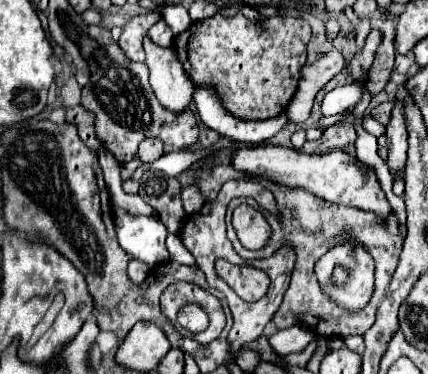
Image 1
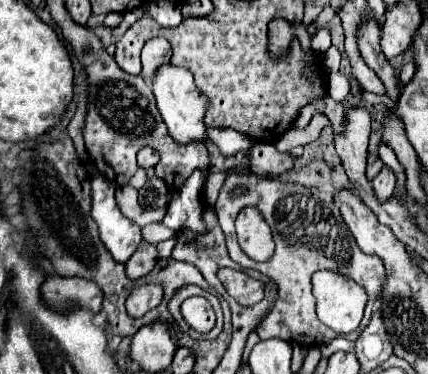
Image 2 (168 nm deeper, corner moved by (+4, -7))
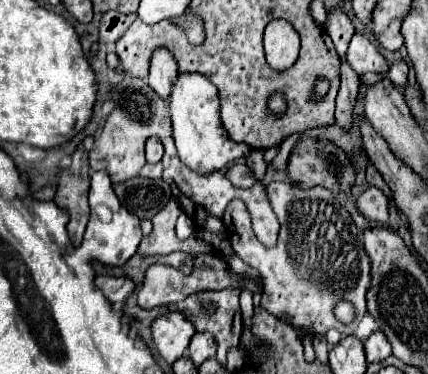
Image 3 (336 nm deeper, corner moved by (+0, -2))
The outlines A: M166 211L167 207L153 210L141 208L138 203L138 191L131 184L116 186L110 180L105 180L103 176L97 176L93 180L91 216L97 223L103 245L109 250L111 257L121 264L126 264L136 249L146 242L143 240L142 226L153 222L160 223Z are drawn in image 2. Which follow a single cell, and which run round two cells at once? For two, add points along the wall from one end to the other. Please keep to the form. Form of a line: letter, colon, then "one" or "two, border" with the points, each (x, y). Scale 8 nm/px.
A: two, border (117, 186), (114, 191), (117, 207), (126, 216), (142, 225)

